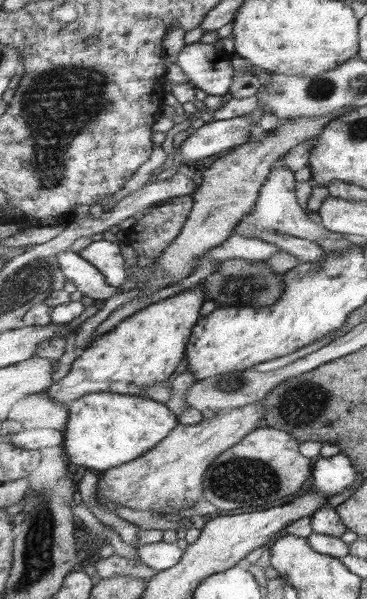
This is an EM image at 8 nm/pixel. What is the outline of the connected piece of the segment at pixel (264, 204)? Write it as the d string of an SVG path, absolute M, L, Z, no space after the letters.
M280 158L274 164L267 183L260 191L260 198L256 207L238 224L236 234L251 238L256 236L256 232L260 232L260 230L276 230L281 234L290 234L291 236L306 238L313 242L319 242L321 238L343 238L343 235L327 230L321 222L315 223L307 216L305 209L301 208L301 204L299 204L299 198L295 196L297 194L295 192L295 188L297 188L295 183L297 182L295 182L294 172L286 168L284 166L284 158Z

